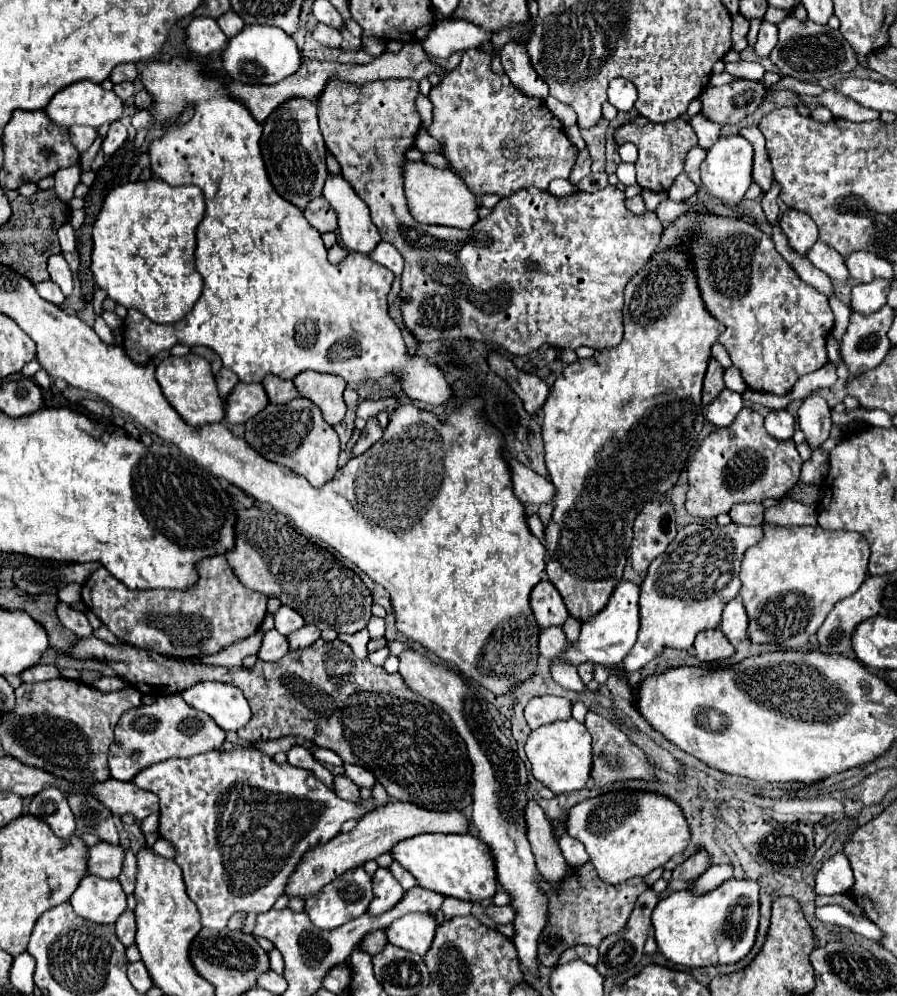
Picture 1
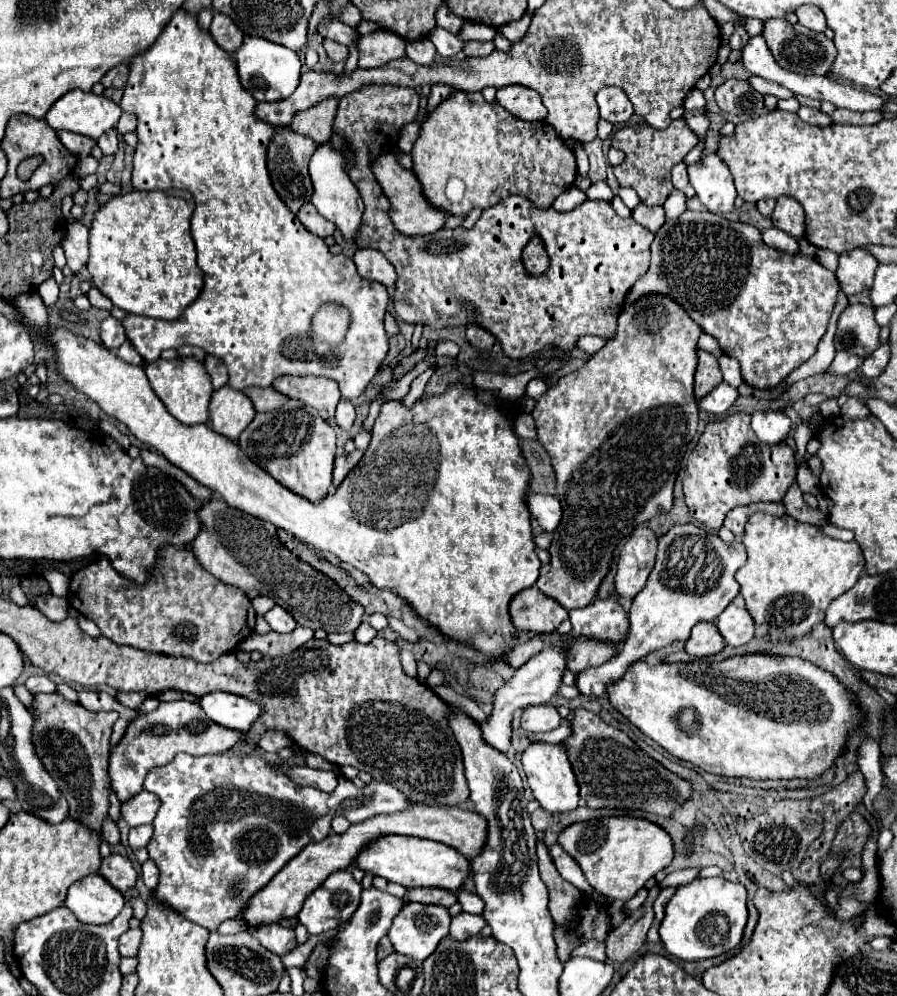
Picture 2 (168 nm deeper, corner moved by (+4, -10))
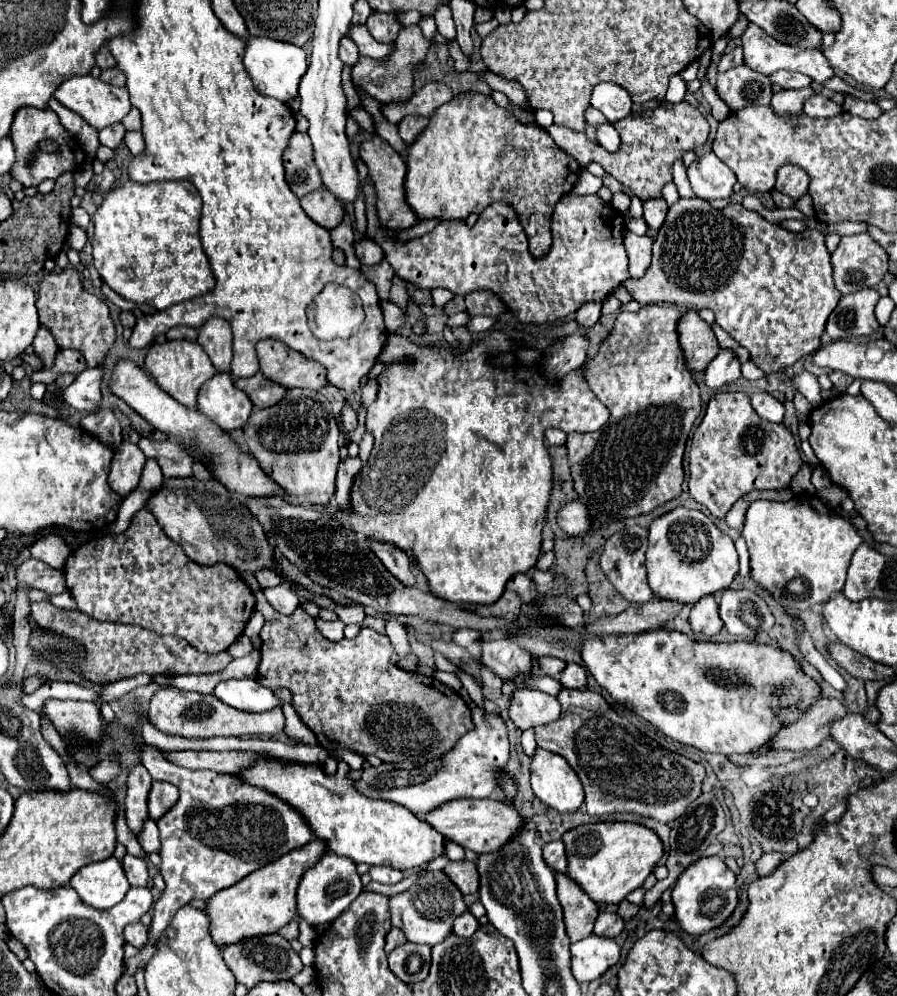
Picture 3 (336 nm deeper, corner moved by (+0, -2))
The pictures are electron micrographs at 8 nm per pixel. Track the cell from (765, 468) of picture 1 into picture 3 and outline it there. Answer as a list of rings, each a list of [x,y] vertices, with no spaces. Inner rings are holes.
[[[743,391],[713,395],[691,441],[689,495],[717,519],[723,519],[731,505],[753,489],[789,487],[793,475],[803,465],[791,431],[785,425],[763,421]]]

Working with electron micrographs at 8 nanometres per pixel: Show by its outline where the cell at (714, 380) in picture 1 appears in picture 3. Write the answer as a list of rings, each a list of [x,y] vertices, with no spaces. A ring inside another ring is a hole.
[[[685,309],[683,319],[677,323],[677,335],[689,371],[703,371],[719,351],[719,343],[711,327],[699,317],[697,311]]]

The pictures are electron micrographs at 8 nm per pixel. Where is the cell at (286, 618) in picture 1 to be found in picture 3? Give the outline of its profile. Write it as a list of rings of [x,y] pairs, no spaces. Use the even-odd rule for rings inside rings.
[[[281,583],[277,587],[269,587],[267,591],[263,591],[263,595],[269,601],[269,605],[283,615],[291,615],[295,611],[295,607],[301,603],[297,593],[287,583]]]

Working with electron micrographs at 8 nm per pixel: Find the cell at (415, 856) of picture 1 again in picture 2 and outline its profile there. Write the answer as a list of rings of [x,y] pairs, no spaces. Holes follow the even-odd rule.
[[[387,835],[373,841],[367,849],[359,853],[359,857],[355,859],[355,865],[363,871],[385,877],[387,881],[399,883],[407,889],[437,887],[451,893],[461,891],[465,881],[471,875],[469,861],[463,855],[459,855],[459,851],[451,849],[449,845],[441,845],[437,841],[419,839],[419,837],[403,837],[403,835]]]

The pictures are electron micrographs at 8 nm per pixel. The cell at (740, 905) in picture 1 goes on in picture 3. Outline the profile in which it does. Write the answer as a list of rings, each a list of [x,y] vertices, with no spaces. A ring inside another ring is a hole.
[[[701,857],[679,875],[673,887],[673,905],[675,917],[679,919],[681,929],[691,935],[701,935],[717,925],[721,925],[737,907],[737,885],[735,873],[727,869],[721,857]]]

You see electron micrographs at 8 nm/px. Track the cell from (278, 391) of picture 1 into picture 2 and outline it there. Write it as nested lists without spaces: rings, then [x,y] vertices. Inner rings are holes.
[[[247,387],[243,391],[255,405],[257,411],[275,411],[277,407],[281,407],[283,403],[287,403],[287,397],[281,395],[279,391],[275,391],[273,387]]]

